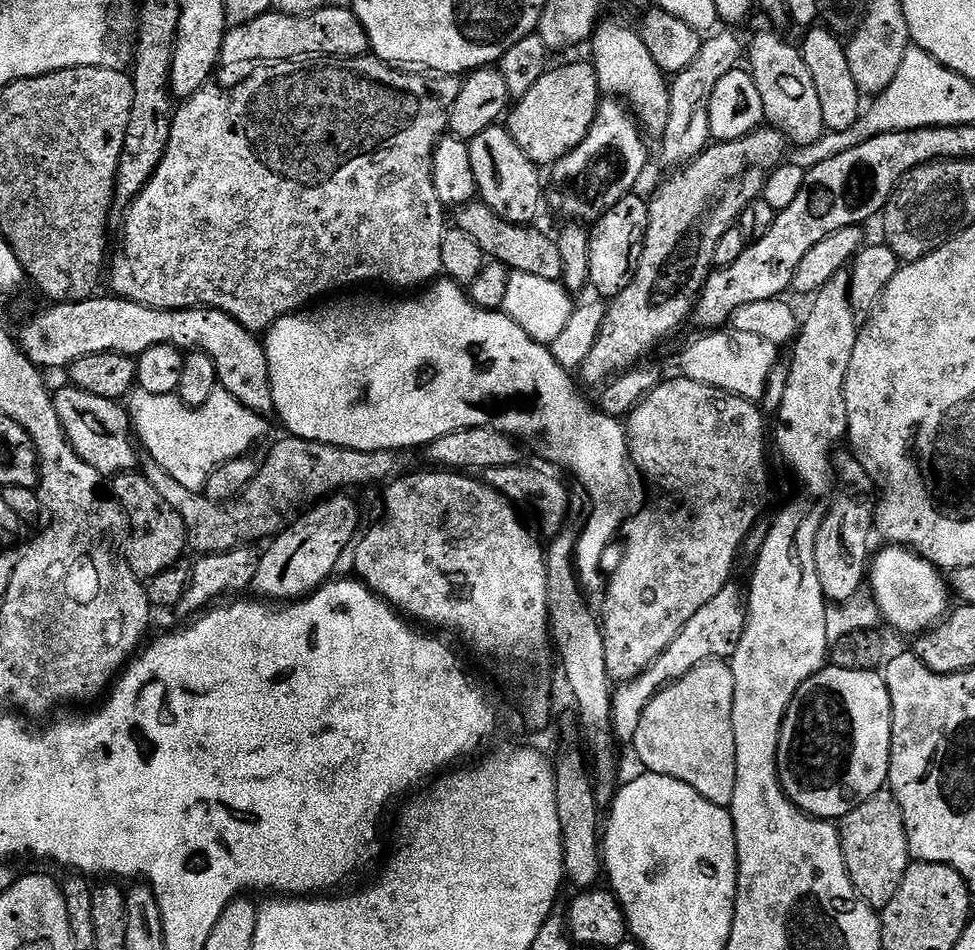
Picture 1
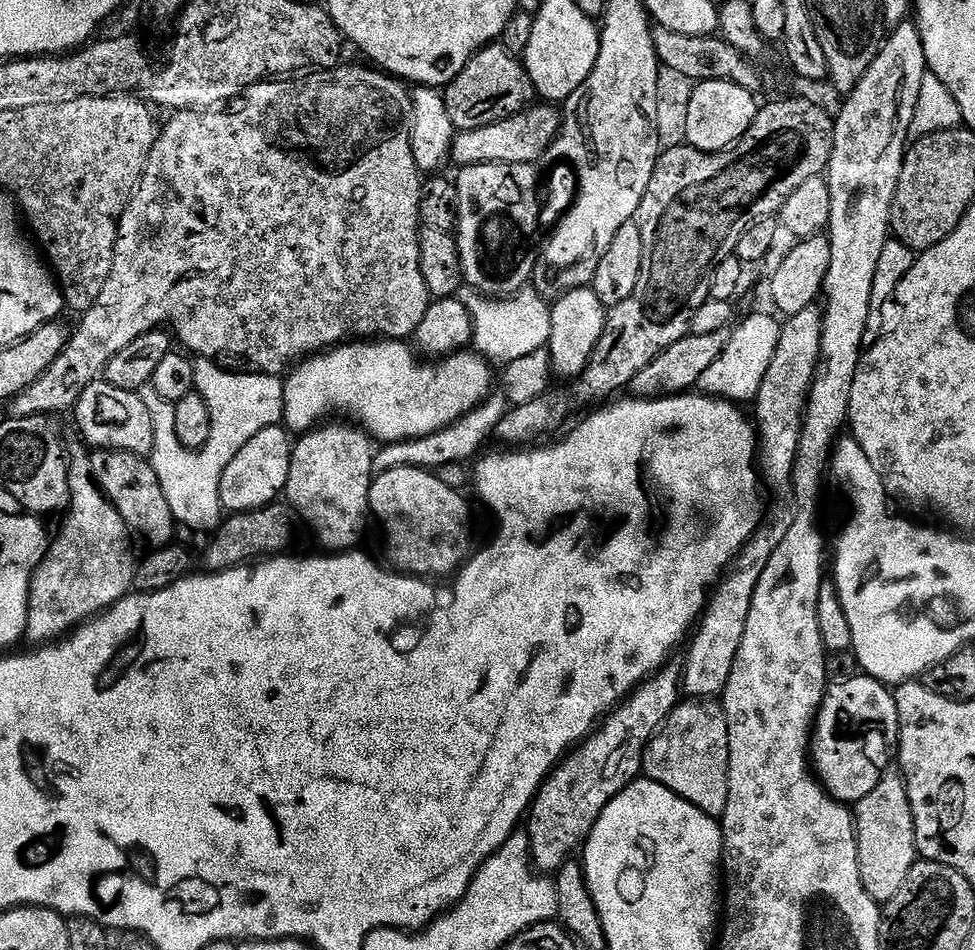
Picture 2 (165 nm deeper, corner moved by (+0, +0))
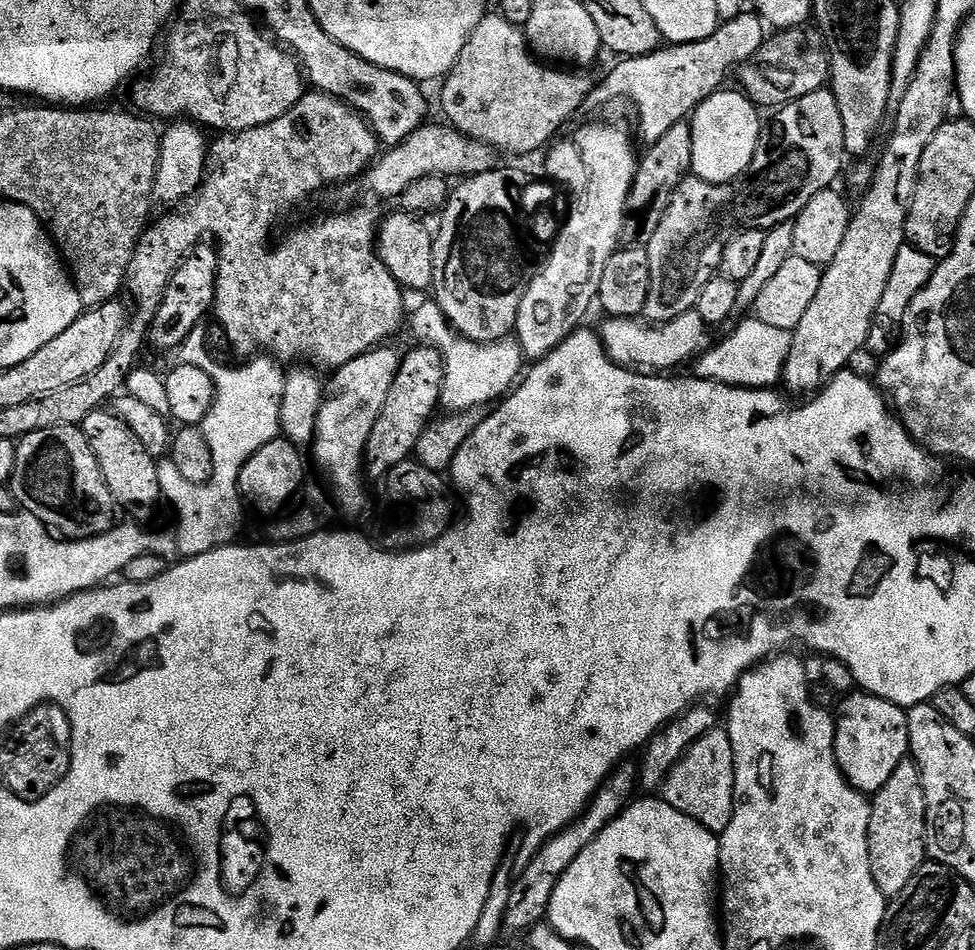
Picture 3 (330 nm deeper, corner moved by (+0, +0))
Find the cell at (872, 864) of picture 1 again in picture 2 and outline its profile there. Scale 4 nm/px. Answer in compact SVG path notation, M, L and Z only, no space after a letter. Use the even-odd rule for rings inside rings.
M889 770L884 773L878 786L874 786L866 798L855 804L854 819L862 886L866 886L866 894L870 894L870 898L883 906L890 902L890 898L894 898L894 894L898 894L898 890L902 890L906 874L910 874L918 859L914 814L904 778L899 771Z

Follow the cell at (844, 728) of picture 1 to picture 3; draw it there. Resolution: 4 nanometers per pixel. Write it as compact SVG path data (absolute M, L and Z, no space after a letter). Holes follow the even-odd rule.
M863 690L845 695L840 709L835 709L836 757L842 774L852 787L865 794L875 794L890 782L890 774L909 755L908 713L894 702L872 696Z

